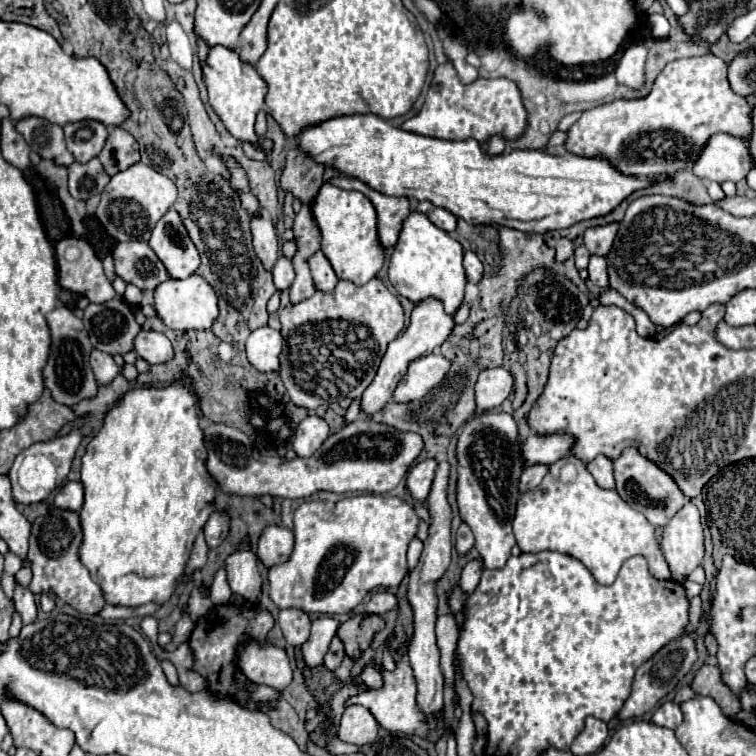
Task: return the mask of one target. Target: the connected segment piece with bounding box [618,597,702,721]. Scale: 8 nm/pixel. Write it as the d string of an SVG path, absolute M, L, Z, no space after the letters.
M694 597L694 599L690 599L690 623L688 623L688 627L686 627L686 633L684 633L680 639L676 639L676 641L668 643L666 647L662 647L650 661L646 661L646 663L636 671L636 677L634 677L634 683L632 683L632 693L630 693L630 697L626 699L624 707L622 707L620 713L618 713L618 719L620 719L620 721L642 717L642 715L644 715L646 711L650 711L666 693L670 693L670 691L676 687L676 683L690 671L690 667L694 665L694 661L698 659L698 655L696 655L696 647L694 647L694 637L690 637L688 633L696 629L700 617L702 617L702 601L700 601L700 597Z

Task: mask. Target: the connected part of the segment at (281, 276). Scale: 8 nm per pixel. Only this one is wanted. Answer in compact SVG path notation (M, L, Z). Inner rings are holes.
M280 257L280 259L276 261L274 269L272 269L272 277L274 277L276 289L280 289L280 291L282 291L282 289L288 289L288 287L292 285L294 277L296 277L292 261L286 259L286 257Z

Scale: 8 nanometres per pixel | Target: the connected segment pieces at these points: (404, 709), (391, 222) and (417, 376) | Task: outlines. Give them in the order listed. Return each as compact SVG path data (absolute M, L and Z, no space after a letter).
M404 653L404 659L396 665L394 673L384 671L384 687L380 691L366 691L362 695L354 695L344 705L348 707L352 703L368 707L372 711L372 715L376 717L376 721L380 723L380 727L384 727L384 729L388 729L392 733L418 735L418 737L424 737L424 739L430 739L430 741L436 741L442 735L442 727L434 727L432 723L426 723L424 715L416 707L416 681L412 677L412 669L408 665L406 653Z
M338 177L338 179L330 179L330 183L342 187L342 189L354 189L354 191L362 191L372 205L376 207L378 213L378 239L382 247L392 247L398 241L398 235L402 231L402 223L404 219L410 215L412 207L408 197L392 197L392 195L384 195L374 191L372 187L368 187L366 183L362 183L360 179L352 179L352 177Z
M430 353L426 357L420 357L408 365L406 375L398 383L394 391L394 401L414 401L418 397L424 397L430 389L434 389L442 377L446 377L450 369L450 361L442 357L440 353Z

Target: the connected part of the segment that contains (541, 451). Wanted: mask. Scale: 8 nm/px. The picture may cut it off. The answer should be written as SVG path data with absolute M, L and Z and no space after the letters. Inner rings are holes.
M564 431L550 433L550 435L530 433L530 437L522 447L522 455L526 457L526 465L534 465L534 463L552 465L558 459L570 455L574 443L576 443L574 435Z

